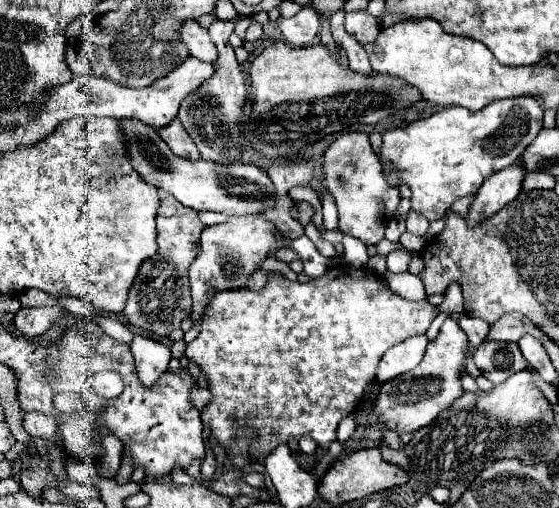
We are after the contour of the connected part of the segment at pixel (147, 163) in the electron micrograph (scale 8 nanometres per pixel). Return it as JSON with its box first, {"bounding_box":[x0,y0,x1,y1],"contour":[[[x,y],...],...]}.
{"bounding_box":[121,120,275,216],"contour":[[[121,120],[121,130],[129,144],[133,168],[143,176],[145,182],[173,194],[183,206],[189,206],[193,210],[215,210],[227,216],[235,216],[263,212],[263,208],[273,204],[275,186],[269,180],[269,176],[253,164],[221,164],[207,162],[205,158],[179,158],[171,152],[171,148],[159,138],[159,134],[151,126],[139,120]]]}

